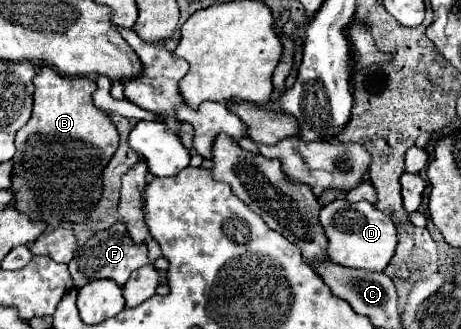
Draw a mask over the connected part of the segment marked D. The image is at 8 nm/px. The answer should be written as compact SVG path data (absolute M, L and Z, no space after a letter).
M346 199L332 201L322 207L320 223L326 229L328 255L334 263L368 271L384 271L386 265L390 263L398 243L398 231L394 223L388 219L388 215L384 215L372 203L368 201L350 203Z

